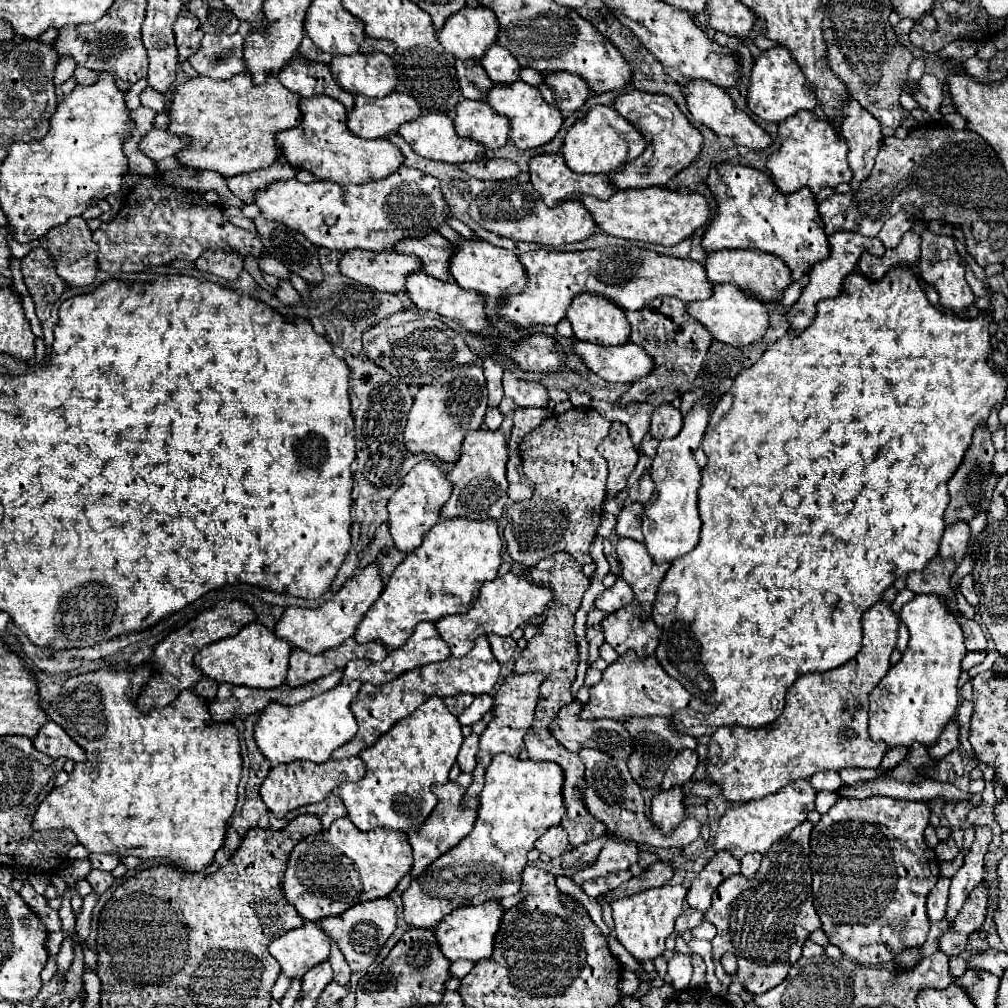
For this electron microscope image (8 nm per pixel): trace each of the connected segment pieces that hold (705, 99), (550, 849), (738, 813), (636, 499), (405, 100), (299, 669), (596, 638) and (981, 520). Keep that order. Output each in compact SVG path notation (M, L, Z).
M689 81L683 87L683 93L687 97L687 107L689 107L693 119L703 123L703 125L707 125L715 135L729 137L735 145L747 147L751 151L763 151L763 149L767 149L773 143L769 133L765 129L761 129L747 113L737 109L733 105L733 99L729 97L729 93L723 91L721 87L715 87L713 83L707 83L707 81Z
M555 825L551 829L547 829L537 841L535 841L535 849L539 849L541 853L549 855L549 857L559 857L567 851L569 841L567 841L567 831L563 831L563 827Z
M799 779L773 795L765 795L763 799L755 799L751 803L741 803L725 811L719 821L717 835L715 835L715 849L727 849L739 859L747 853L767 853L773 843L781 837L787 837L799 823L807 819L807 815L815 809L815 795L817 791L809 783L809 779Z
M645 473L637 485L633 485L629 491L627 491L627 499L625 499L625 505L633 505L633 503L641 503L641 505L647 505L649 499L653 495L653 479L649 473Z
M391 93L387 97L363 97L363 95L355 95L355 109L349 111L349 121L347 127L351 129L351 133L355 133L357 137L363 139L379 139L379 137L387 137L391 133L397 133L399 127L411 119L417 119L423 115L423 109L419 107L419 103L405 93Z
M355 637L343 641L339 647L333 647L331 651L327 649L317 655L311 655L307 651L301 651L299 647L293 647L287 685L297 687L303 683L311 683L323 675L329 675L335 669L343 669L351 659L381 661L385 657L387 657L387 647L383 647L383 643L379 641L355 643Z
M587 627L587 641L589 641L588 668L599 659L599 647L603 645L603 633L597 631L595 627Z
M977 513L977 515L969 521L969 527L971 527L971 543L969 543L969 545L973 545L977 533L985 527L985 523L987 523L987 513Z

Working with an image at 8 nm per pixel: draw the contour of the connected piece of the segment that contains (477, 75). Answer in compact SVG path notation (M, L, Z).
M457 61L455 69L463 97L487 99L487 91L493 87L493 81L483 71L479 61Z

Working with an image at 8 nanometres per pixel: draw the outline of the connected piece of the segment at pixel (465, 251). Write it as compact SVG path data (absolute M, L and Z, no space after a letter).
M463 239L459 245L455 245L455 255L451 257L449 273L453 275L457 285L463 285L463 289L471 289L481 295L489 295L489 297L497 297L497 299L507 299L511 295L519 295L529 283L525 267L517 259L517 255L507 249L495 247L487 241Z

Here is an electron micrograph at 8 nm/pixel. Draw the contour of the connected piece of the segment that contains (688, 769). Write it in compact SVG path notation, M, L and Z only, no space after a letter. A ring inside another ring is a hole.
M681 749L671 761L671 765L663 777L661 789L671 789L675 785L683 785L685 781L689 781L693 777L697 765L699 765L697 753L693 749Z

